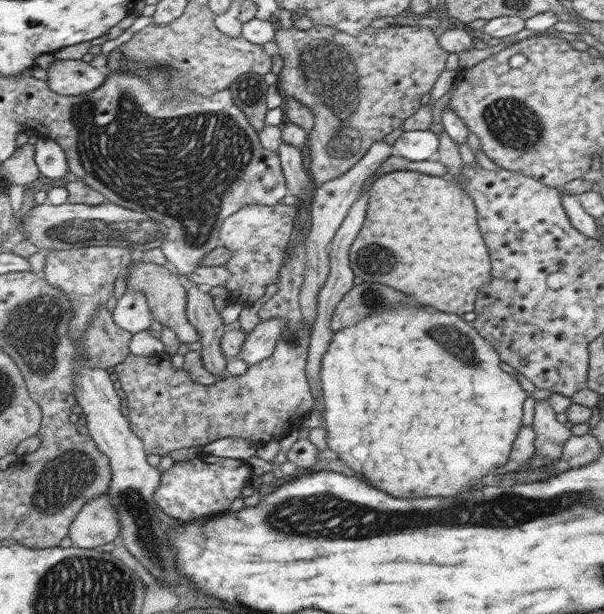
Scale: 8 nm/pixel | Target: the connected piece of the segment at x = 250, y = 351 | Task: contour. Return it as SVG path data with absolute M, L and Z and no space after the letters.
M267 319L260 322L246 335L237 357L243 359L249 366L263 361L274 352L277 341L284 335L287 327L286 319Z

